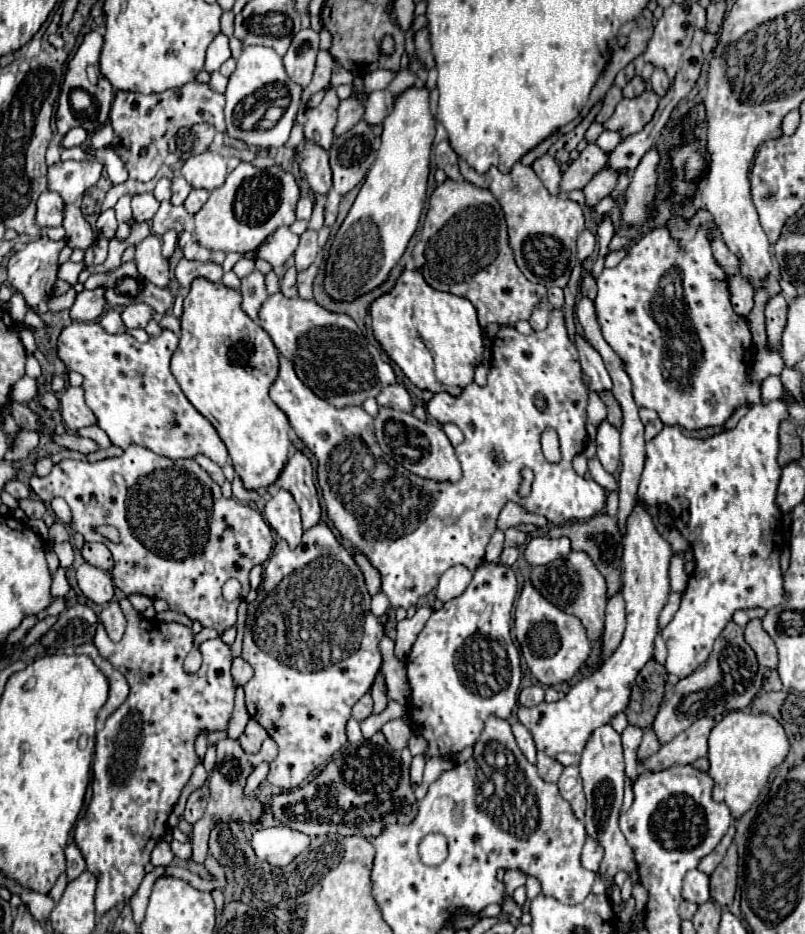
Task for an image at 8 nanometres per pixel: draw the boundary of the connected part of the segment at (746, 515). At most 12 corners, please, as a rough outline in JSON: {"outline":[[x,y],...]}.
{"outline":[[782,401],[708,439],[666,425],[638,485],[696,567],[662,631],[704,663],[736,609],[788,601]]}

